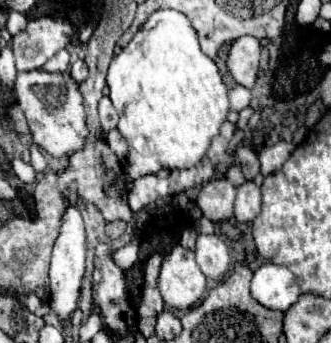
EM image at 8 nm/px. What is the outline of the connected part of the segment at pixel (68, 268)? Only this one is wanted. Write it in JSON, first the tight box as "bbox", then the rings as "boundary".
{"bbox":[49,205,87,323],"boundary":[[[69,205],[63,215],[63,229],[53,247],[53,259],[51,259],[51,271],[49,271],[49,279],[51,279],[49,305],[61,323],[65,323],[65,319],[69,319],[77,309],[77,299],[81,295],[81,281],[85,275],[85,257],[87,257],[87,239],[85,239],[83,219],[79,209],[75,205]]]}

